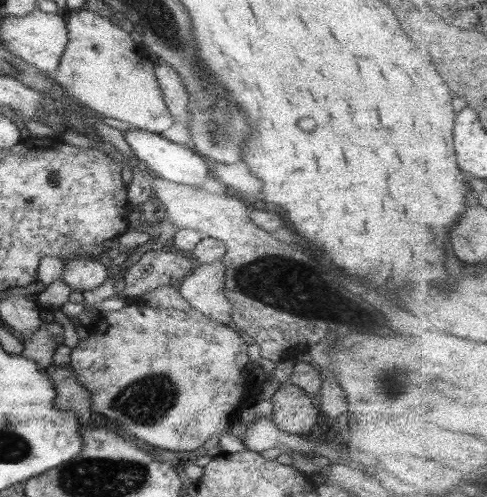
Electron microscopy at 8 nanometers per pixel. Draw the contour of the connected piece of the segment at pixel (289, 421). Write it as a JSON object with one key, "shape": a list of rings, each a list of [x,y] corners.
{"shape":[[[289,382],[280,383],[272,397],[272,414],[270,420],[280,432],[300,434],[308,432],[310,426],[316,422],[317,407],[310,403],[310,397],[302,389]]]}

